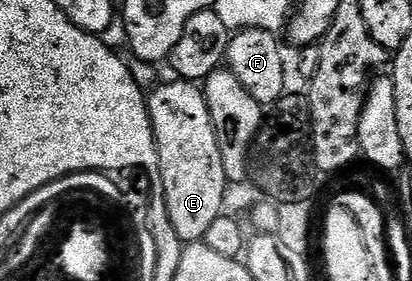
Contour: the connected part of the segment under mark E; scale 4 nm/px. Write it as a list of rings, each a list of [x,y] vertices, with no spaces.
[[[172,78],[172,81],[161,83],[159,86],[151,89],[148,101],[148,116],[152,119],[152,133],[156,139],[156,149],[158,150],[158,158],[160,159],[160,178],[164,193],[166,194],[166,210],[170,214],[170,226],[174,226],[174,230],[178,234],[178,238],[183,240],[185,245],[194,244],[203,241],[206,230],[213,224],[214,218],[218,218],[225,211],[224,195],[230,188],[230,181],[226,178],[226,170],[222,170],[222,150],[218,150],[218,138],[214,134],[214,122],[210,118],[210,110],[206,106],[206,98],[204,97],[203,87],[199,83],[191,80],[181,80]]]

